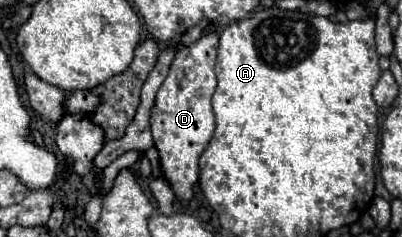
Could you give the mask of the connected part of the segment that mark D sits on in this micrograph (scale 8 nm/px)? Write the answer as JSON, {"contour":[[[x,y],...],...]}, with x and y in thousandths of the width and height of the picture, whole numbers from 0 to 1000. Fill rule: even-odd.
{"contour":[[[520,131],[490,181],[455,198],[425,274],[415,333],[391,384],[386,443],[376,460],[376,561],[396,637],[405,747],[430,789],[435,823],[455,848],[480,840],[485,781],[495,772],[495,654],[515,629],[515,603],[535,561],[535,485],[525,460],[525,409],[540,367],[530,274],[540,249],[545,148]]]}

